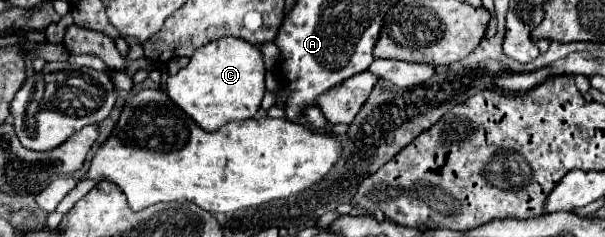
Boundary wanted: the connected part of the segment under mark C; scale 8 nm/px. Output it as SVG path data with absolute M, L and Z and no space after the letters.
M220 37L216 41L210 41L208 45L194 51L190 63L184 69L168 77L166 93L170 93L170 99L174 99L176 105L182 105L182 111L188 113L204 131L216 131L232 119L252 119L260 109L260 101L266 93L266 67L262 51L258 45L252 45L246 39L238 37Z

